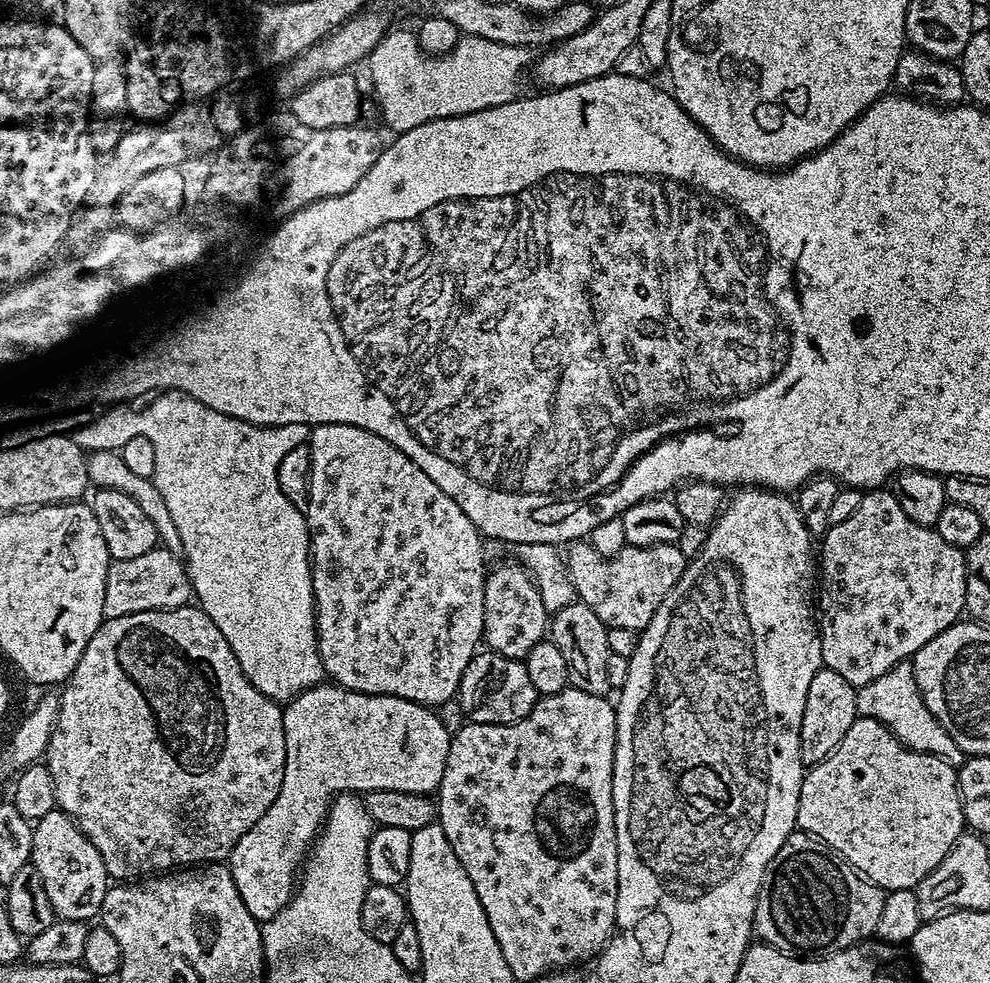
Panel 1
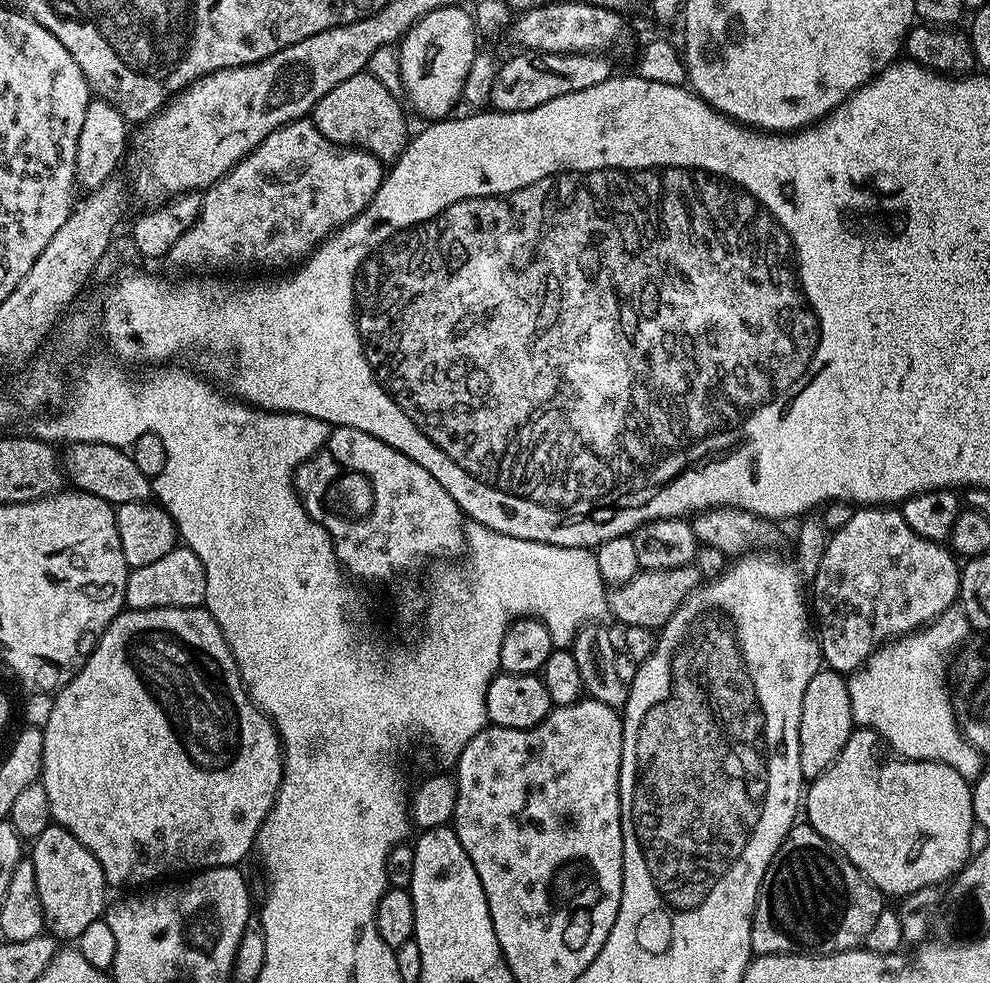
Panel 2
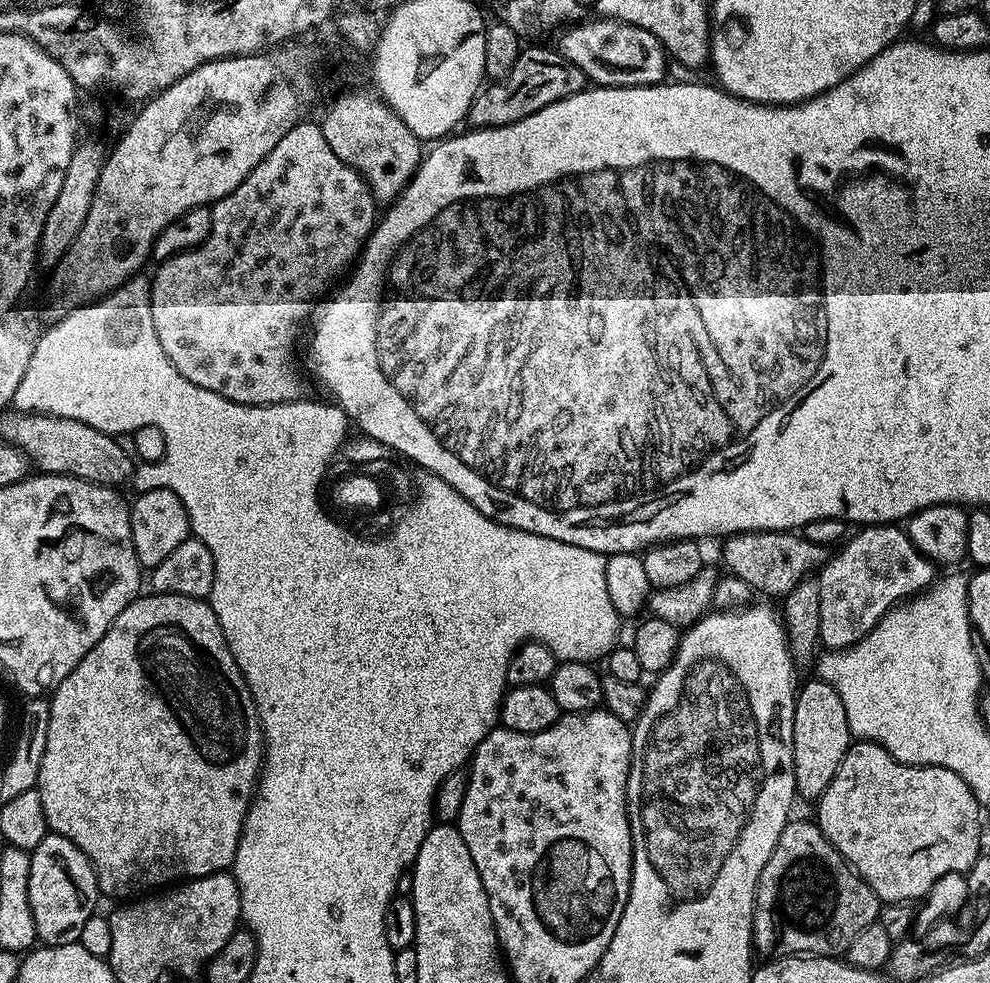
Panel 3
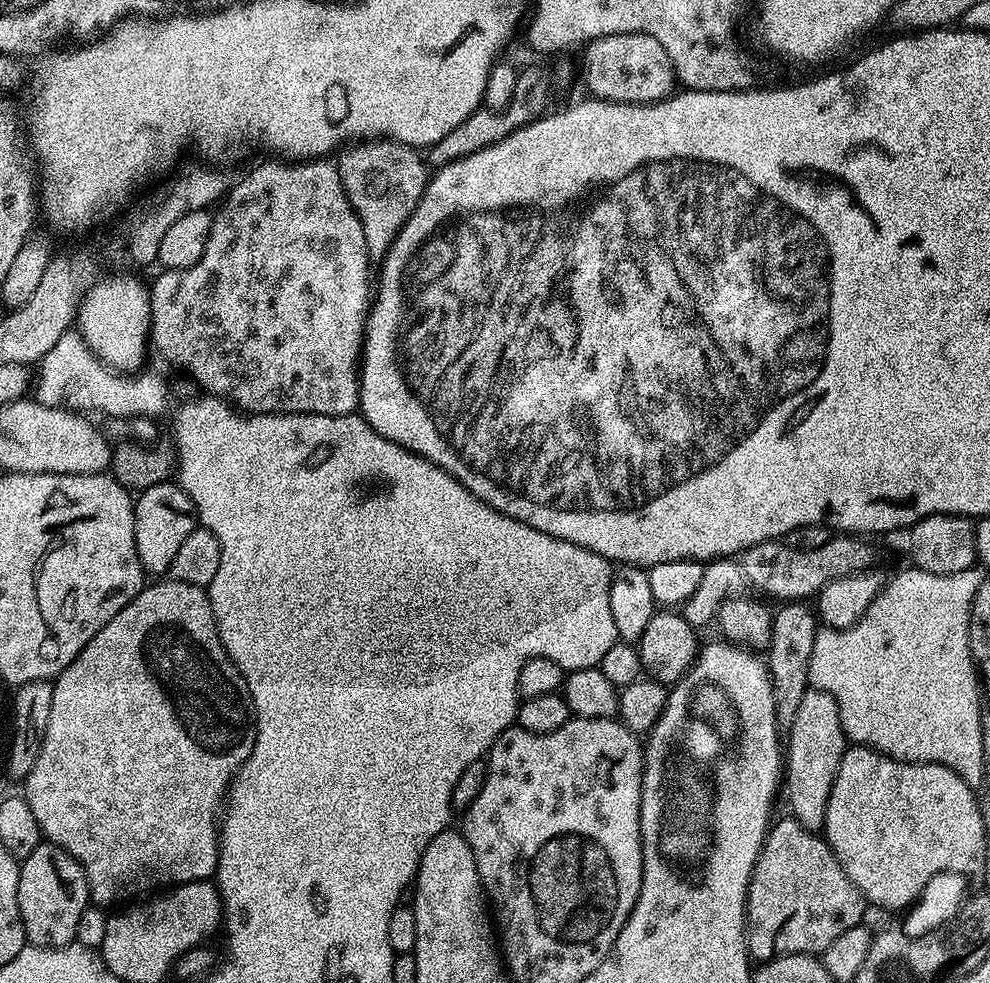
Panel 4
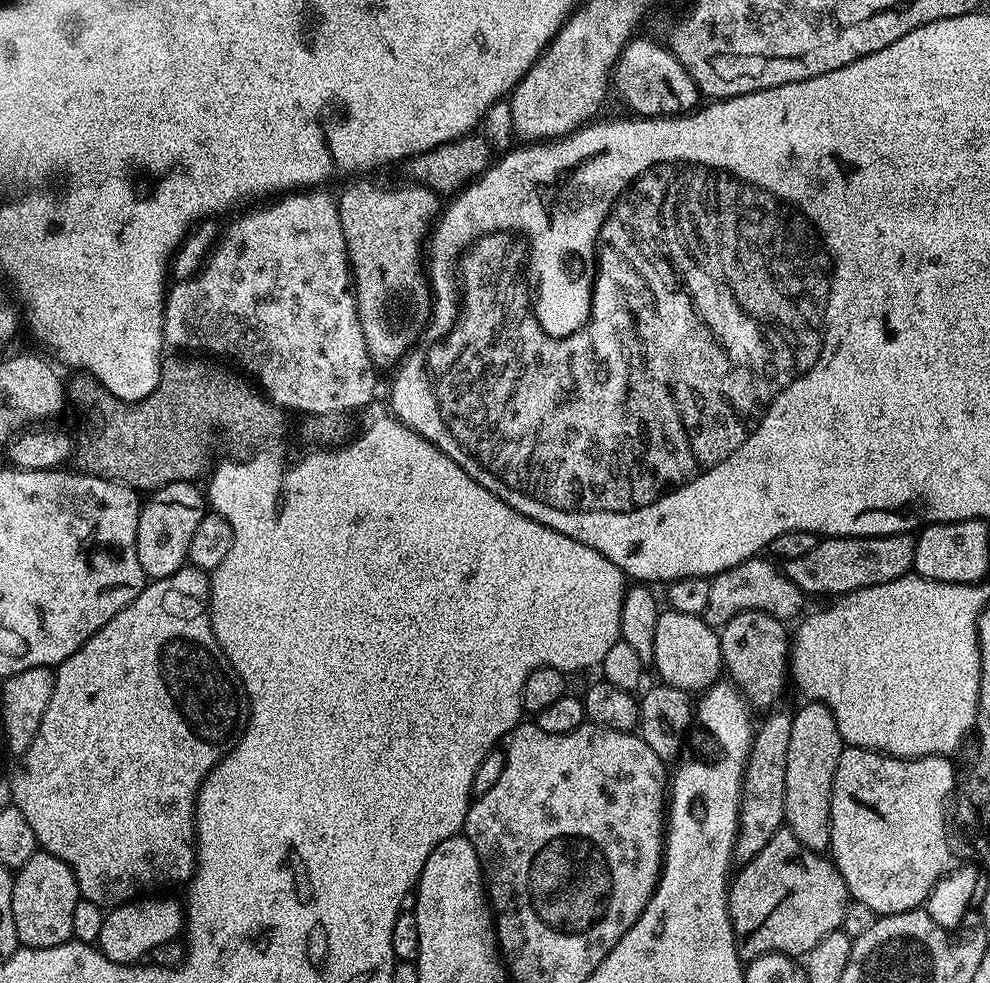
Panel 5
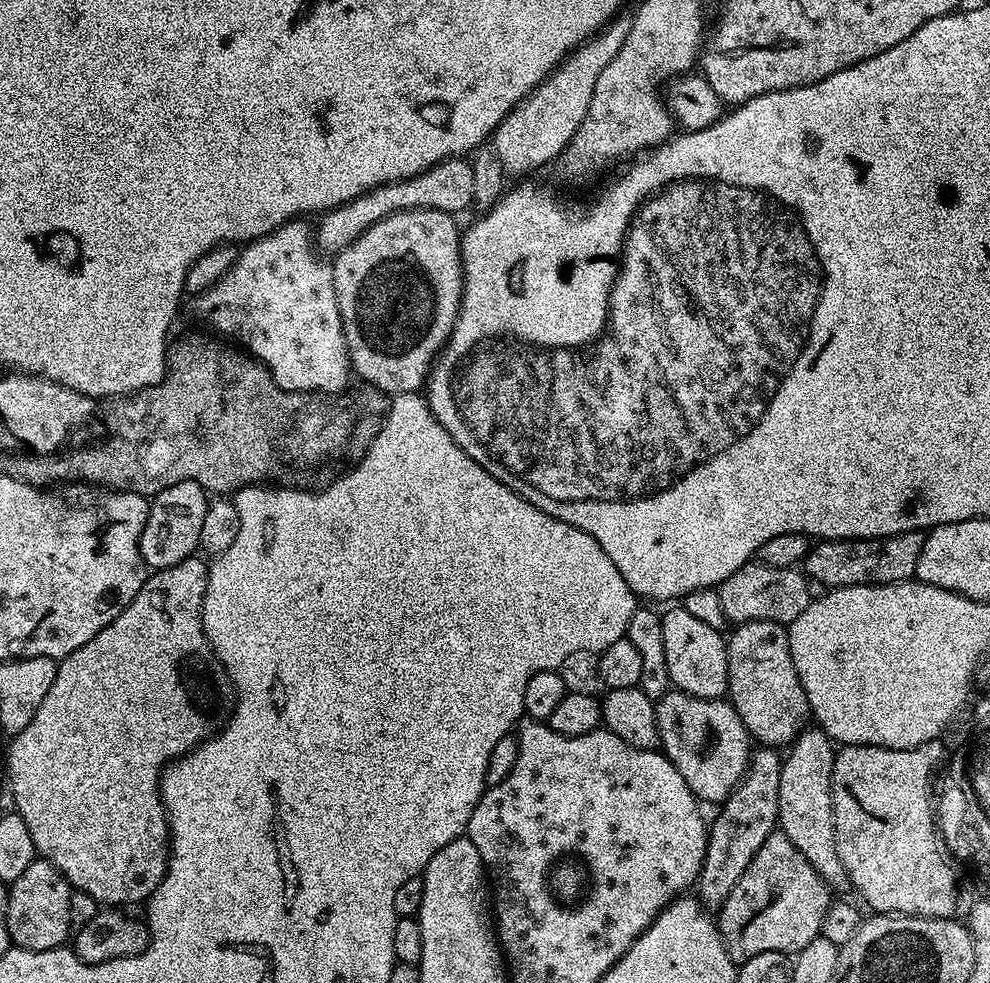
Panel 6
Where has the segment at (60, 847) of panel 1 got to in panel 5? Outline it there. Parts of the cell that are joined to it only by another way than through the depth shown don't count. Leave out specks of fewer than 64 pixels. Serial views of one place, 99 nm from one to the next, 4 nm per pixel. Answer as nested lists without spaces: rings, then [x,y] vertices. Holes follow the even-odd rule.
[[[38,850],[12,877],[14,930],[26,948],[53,948],[72,940],[74,906],[82,899],[74,870],[54,854]]]

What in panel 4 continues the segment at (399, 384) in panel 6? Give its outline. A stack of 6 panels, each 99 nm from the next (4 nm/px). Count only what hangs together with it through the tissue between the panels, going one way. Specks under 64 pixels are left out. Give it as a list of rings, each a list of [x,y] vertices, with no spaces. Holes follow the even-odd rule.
[[[383,138],[357,142],[345,147],[339,156],[342,186],[350,206],[362,222],[366,250],[373,261],[383,261],[392,240],[400,233],[410,214],[414,214],[416,203],[424,196],[430,179],[429,165],[417,149],[408,144],[399,144],[397,140]]]

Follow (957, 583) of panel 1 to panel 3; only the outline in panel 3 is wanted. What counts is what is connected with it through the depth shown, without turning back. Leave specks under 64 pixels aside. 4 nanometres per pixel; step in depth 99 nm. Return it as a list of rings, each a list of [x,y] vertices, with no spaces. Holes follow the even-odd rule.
[[[869,524],[853,532],[839,545],[840,553],[818,572],[819,643],[828,650],[857,644],[874,630],[889,608],[919,596],[934,580],[932,561],[914,547],[903,527]]]

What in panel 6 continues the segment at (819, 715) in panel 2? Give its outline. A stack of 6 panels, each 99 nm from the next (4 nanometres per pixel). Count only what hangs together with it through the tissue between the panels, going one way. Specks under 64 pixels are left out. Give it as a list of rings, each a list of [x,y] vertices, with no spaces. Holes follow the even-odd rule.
[[[809,726],[792,741],[787,752],[780,765],[779,831],[784,832],[790,842],[794,842],[796,852],[802,854],[806,862],[810,862],[812,869],[824,879],[829,889],[847,889],[848,875],[842,866],[842,858],[838,858],[836,823],[832,809],[832,771],[837,749],[823,728]]]

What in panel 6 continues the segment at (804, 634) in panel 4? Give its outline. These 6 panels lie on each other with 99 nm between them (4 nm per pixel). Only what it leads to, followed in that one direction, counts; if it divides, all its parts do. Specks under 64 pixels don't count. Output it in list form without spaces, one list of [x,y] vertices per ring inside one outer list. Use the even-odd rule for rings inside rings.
[[[753,747],[748,768],[735,790],[719,805],[720,813],[716,821],[711,821],[708,829],[708,845],[704,861],[700,867],[700,876],[694,885],[694,895],[709,913],[719,913],[720,907],[730,898],[730,890],[738,883],[738,878],[746,871],[746,866],[762,850],[762,842],[777,831],[778,786],[780,785],[780,765],[782,756],[775,748]]]

